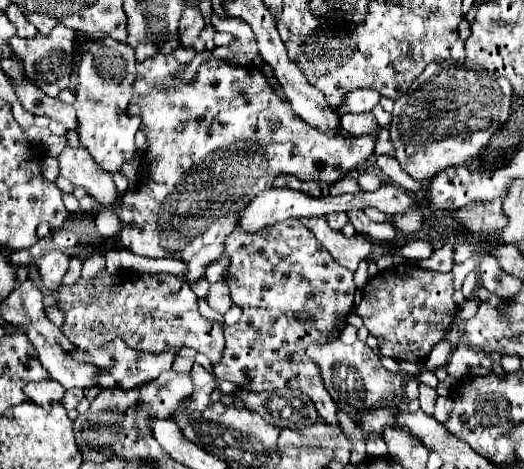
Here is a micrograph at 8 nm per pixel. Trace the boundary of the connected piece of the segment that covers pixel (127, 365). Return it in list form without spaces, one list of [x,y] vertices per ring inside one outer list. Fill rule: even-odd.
[[[116,340],[112,368],[100,374],[100,388],[122,388],[134,390],[152,382],[160,372],[170,370],[176,358],[176,350],[164,350],[160,354],[140,352],[124,342]]]

